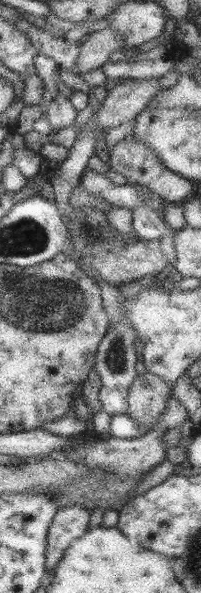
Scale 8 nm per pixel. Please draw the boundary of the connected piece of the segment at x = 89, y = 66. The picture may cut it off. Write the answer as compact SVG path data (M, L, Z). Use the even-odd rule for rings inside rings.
M110 25L103 30L89 33L82 45L80 58L77 58L77 73L83 76L89 70L101 68L110 60L113 51L121 47L125 47L124 41Z

